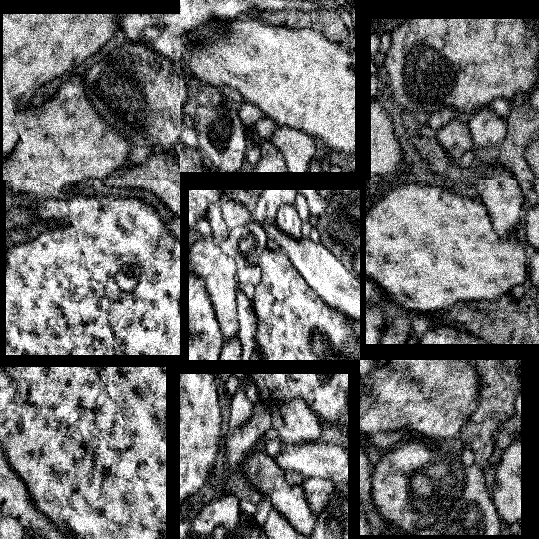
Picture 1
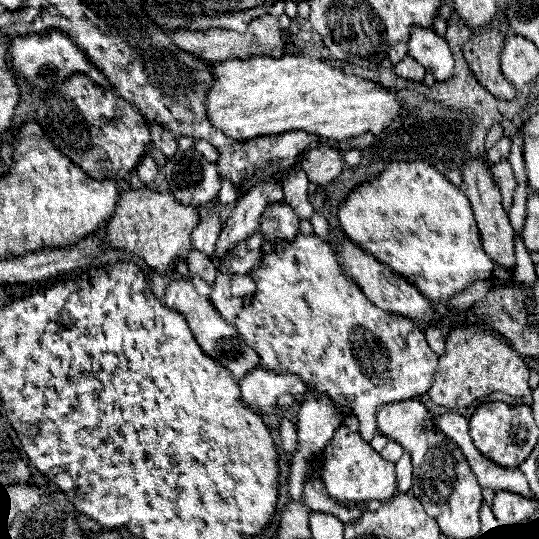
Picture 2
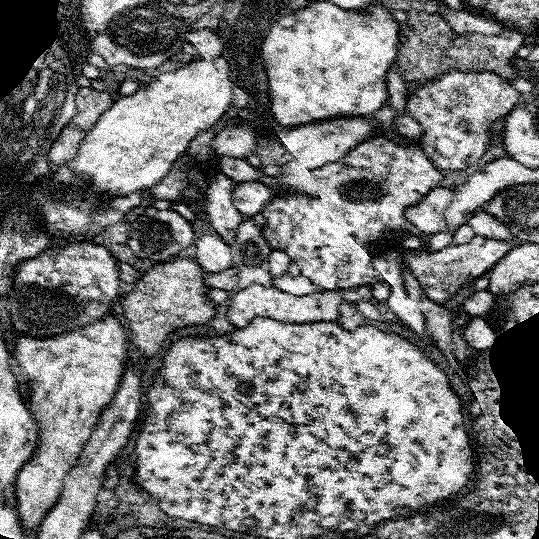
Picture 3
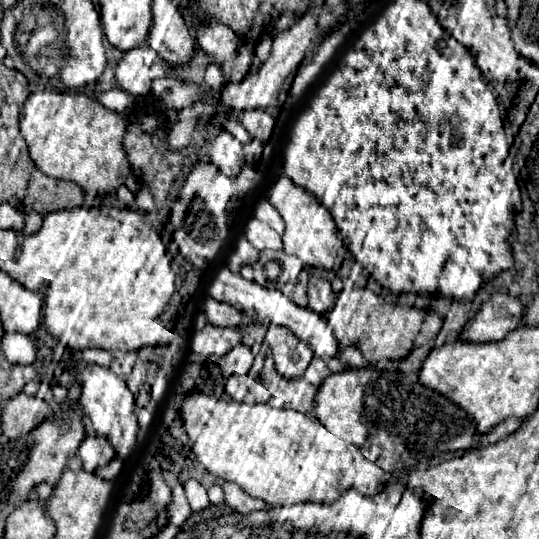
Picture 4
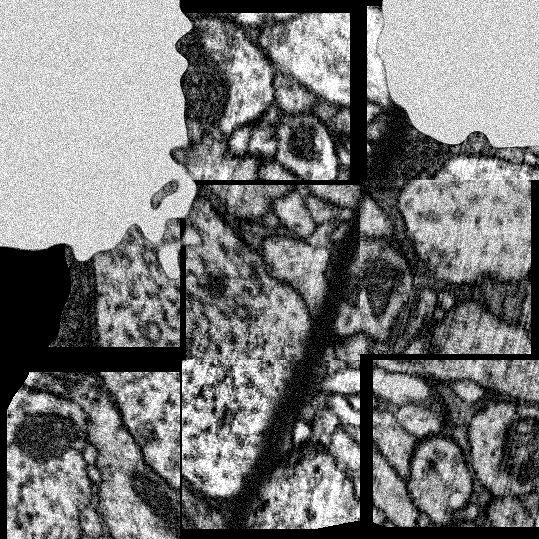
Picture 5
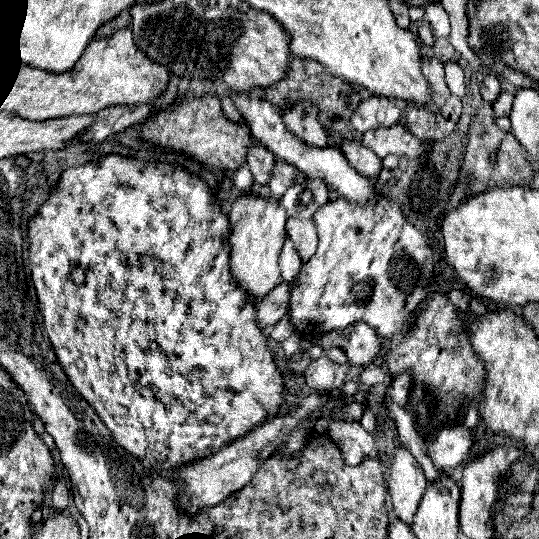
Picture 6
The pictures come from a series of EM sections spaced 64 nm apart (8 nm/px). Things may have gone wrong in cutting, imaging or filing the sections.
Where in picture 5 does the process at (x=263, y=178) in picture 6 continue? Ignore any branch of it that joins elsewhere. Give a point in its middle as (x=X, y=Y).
(x=290, y=210)

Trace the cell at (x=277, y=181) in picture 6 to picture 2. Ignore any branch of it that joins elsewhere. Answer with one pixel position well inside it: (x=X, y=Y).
(x=206, y=235)

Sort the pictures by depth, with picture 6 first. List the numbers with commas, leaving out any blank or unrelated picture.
6, 4, 5, 1, 3, 2

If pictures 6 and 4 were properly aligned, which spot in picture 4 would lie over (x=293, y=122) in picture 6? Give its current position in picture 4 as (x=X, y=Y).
(x=301, y=345)

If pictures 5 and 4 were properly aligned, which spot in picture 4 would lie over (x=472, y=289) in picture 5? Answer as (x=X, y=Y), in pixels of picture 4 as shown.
(x=99, y=204)

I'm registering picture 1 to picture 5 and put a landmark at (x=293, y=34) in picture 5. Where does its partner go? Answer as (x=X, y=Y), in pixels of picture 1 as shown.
(x=209, y=41)

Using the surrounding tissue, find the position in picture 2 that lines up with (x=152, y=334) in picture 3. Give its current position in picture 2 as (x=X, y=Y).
(x=118, y=238)

